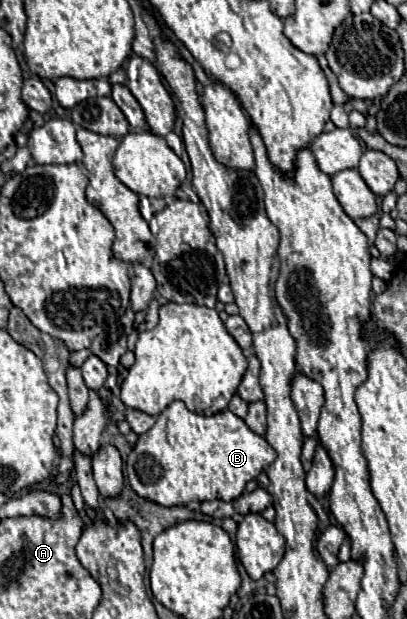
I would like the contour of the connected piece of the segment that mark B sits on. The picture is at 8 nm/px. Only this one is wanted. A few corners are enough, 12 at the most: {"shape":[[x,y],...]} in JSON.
{"shape":[[174,401],[126,459],[162,507],[234,501],[276,453]]}

